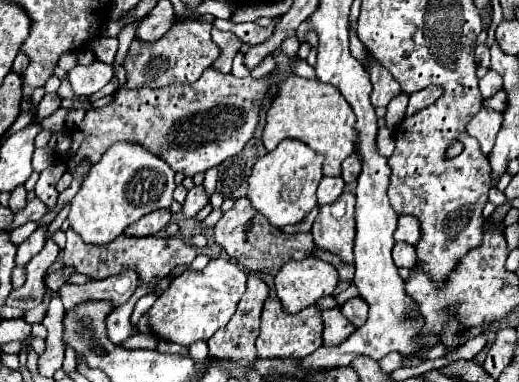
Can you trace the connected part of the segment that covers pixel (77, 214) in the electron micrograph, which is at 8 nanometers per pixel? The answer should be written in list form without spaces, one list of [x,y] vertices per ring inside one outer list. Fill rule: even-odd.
[[[113,144],[103,158],[89,170],[77,196],[71,202],[67,216],[71,230],[75,230],[85,244],[103,246],[113,242],[125,228],[145,214],[169,208],[175,190],[175,172],[159,156],[139,148],[139,144]]]

